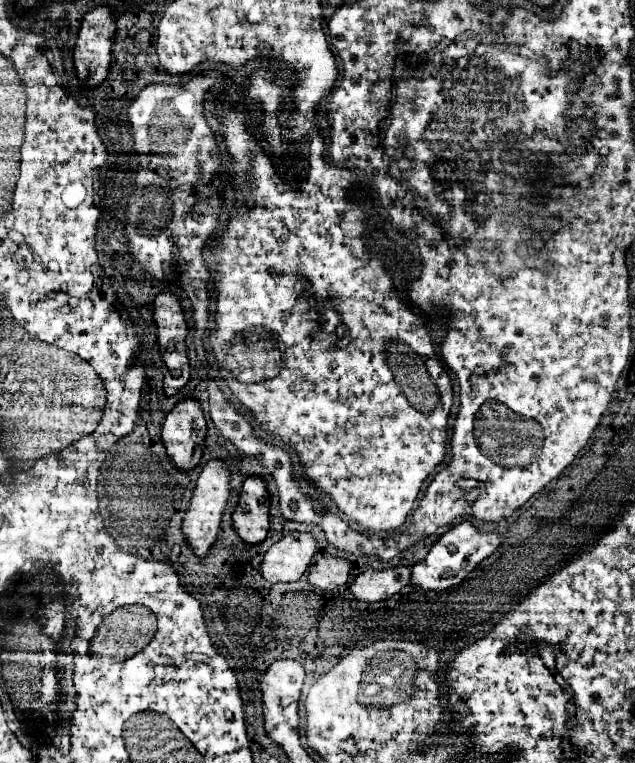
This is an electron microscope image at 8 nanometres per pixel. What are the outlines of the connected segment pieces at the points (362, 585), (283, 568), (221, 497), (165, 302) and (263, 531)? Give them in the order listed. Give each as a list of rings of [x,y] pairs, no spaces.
[[[394,567],[384,571],[366,569],[350,585],[350,593],[360,603],[376,603],[390,599],[410,583],[410,567]]]
[[[290,533],[276,541],[260,563],[260,573],[270,583],[298,581],[316,553],[316,539],[312,533]]]
[[[208,461],[204,465],[202,473],[198,475],[198,481],[196,481],[188,511],[186,511],[184,519],[182,519],[184,539],[188,541],[188,545],[192,547],[196,557],[204,557],[208,553],[210,545],[214,543],[214,539],[218,535],[218,529],[220,529],[220,519],[222,519],[224,507],[228,503],[228,497],[230,497],[230,473],[228,473],[224,461]]]
[[[170,291],[160,293],[154,299],[154,325],[158,327],[158,349],[164,365],[170,373],[164,375],[164,393],[172,397],[178,393],[190,377],[190,365],[186,357],[186,319],[180,301]]]
[[[248,477],[242,483],[238,509],[232,513],[232,527],[246,545],[258,545],[266,539],[270,527],[270,495],[260,477]]]

